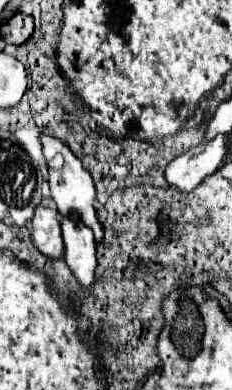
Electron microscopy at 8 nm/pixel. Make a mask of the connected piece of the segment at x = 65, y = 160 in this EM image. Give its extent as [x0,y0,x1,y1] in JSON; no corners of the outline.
[41,136,103,244]

